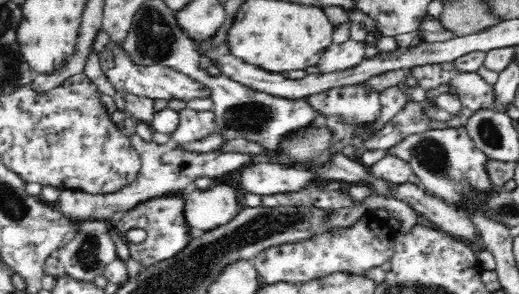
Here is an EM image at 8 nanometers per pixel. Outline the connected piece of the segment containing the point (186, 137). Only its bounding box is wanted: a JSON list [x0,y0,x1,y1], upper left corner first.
[170,108,217,147]

